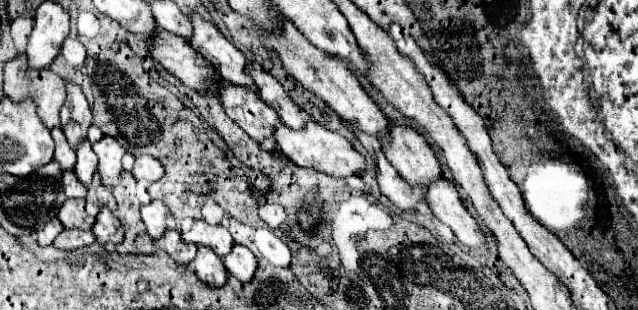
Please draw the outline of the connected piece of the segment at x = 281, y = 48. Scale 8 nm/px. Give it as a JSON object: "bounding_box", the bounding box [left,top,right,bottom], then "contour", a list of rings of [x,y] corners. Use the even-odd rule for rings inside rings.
{"bounding_box":[265,18,389,142],"contour":[[[283,18],[285,24],[285,36],[273,36],[269,34],[265,46],[273,48],[279,58],[283,60],[285,70],[309,92],[313,92],[319,100],[323,100],[331,110],[335,110],[343,120],[347,120],[349,124],[355,124],[361,132],[377,136],[379,142],[389,142],[389,128],[387,128],[387,118],[383,116],[383,112],[373,104],[373,100],[365,94],[365,90],[361,88],[359,80],[355,78],[355,74],[347,68],[347,64],[343,60],[331,58],[325,52],[321,52],[319,48],[315,48],[309,40],[305,40],[305,36],[291,24],[291,20]]]}

